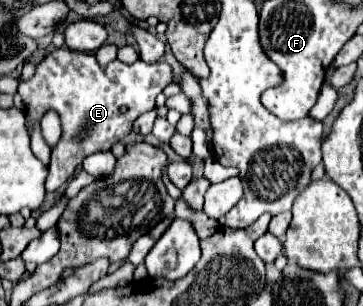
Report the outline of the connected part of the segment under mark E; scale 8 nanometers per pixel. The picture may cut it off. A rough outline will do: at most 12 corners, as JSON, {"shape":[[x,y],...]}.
{"shape":[[66,46],[18,86],[62,120],[46,192],[124,140],[172,82],[166,62],[100,68]]}

